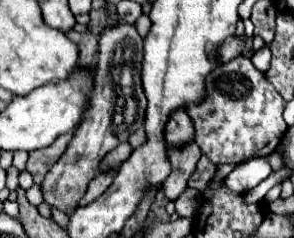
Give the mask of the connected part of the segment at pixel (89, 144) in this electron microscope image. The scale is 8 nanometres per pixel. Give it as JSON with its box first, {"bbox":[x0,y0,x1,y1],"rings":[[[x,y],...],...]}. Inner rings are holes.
{"bbox":[40,24,146,214],"rings":[[[116,24],[106,26],[100,32],[98,64],[94,70],[94,92],[90,96],[90,106],[82,116],[82,122],[68,144],[62,158],[50,168],[44,182],[40,184],[44,202],[72,214],[78,200],[84,196],[88,182],[98,174],[98,164],[102,158],[114,150],[122,140],[128,140],[146,120],[146,96],[142,90],[142,52],[144,42],[134,26]]]}

